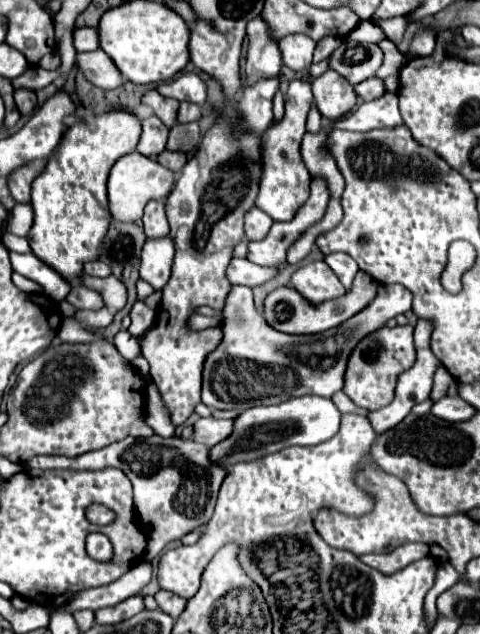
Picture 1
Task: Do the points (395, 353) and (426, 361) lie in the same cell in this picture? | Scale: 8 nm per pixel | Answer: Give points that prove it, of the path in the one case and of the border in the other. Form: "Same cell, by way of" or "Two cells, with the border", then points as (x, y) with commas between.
Two cells, with the border (369, 410), (382, 409), (390, 405), (395, 398), (395, 389), (399, 375), (411, 369), (415, 364), (414, 327)

